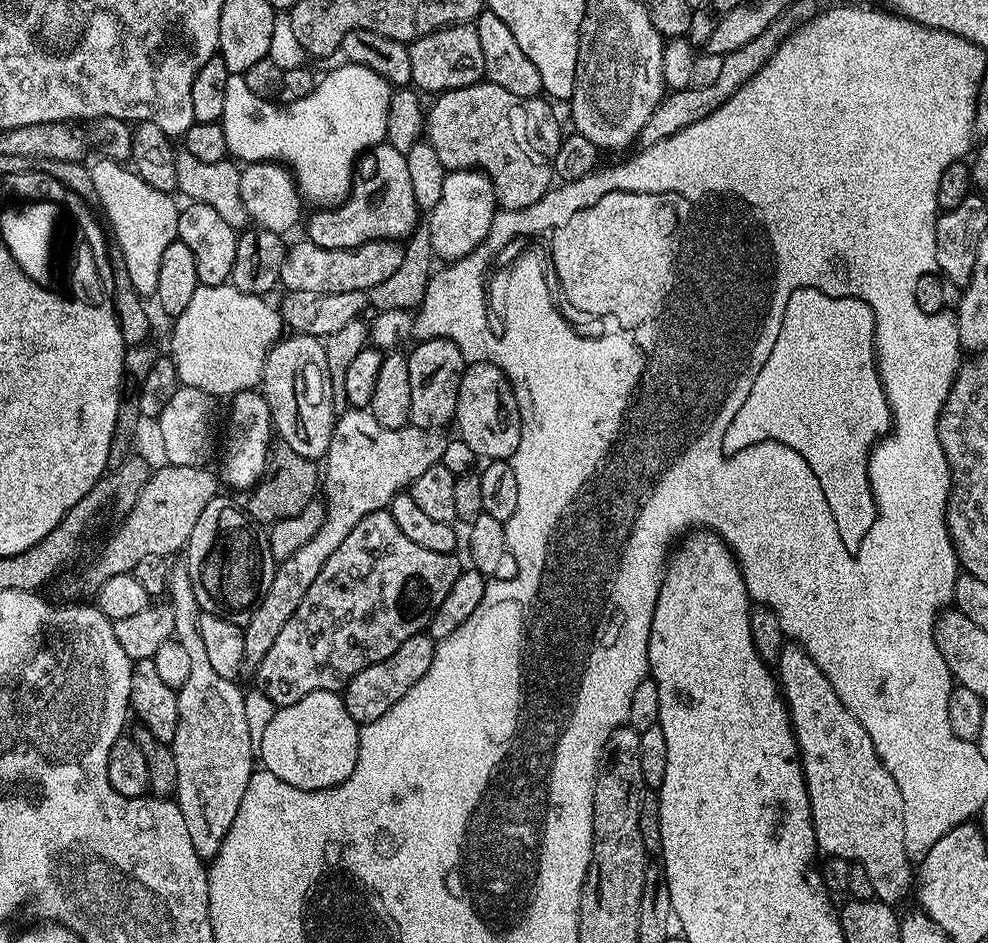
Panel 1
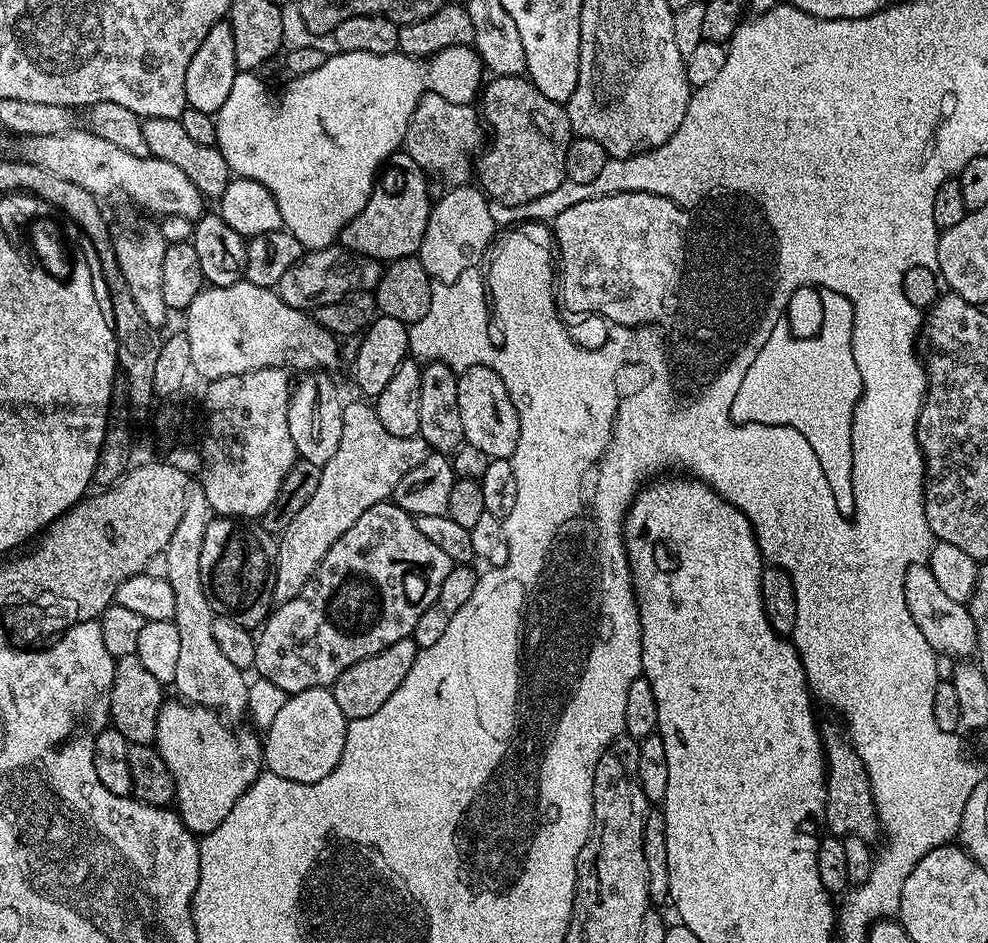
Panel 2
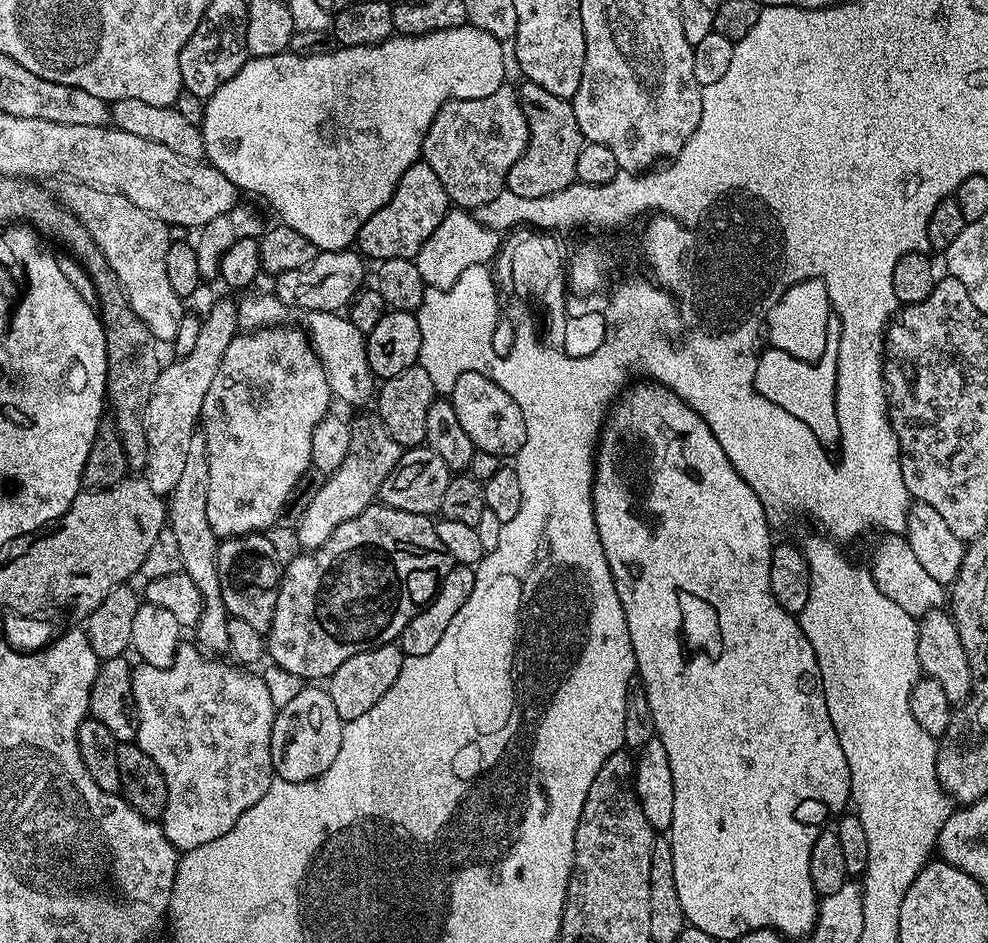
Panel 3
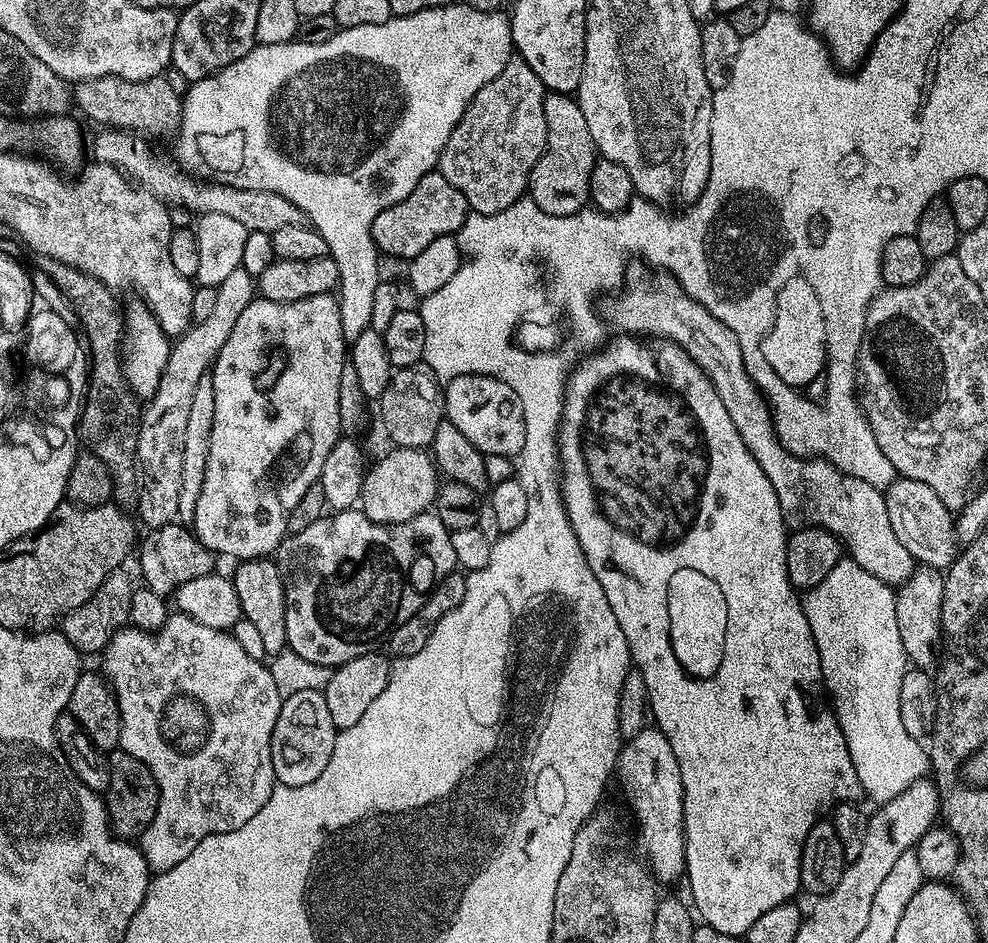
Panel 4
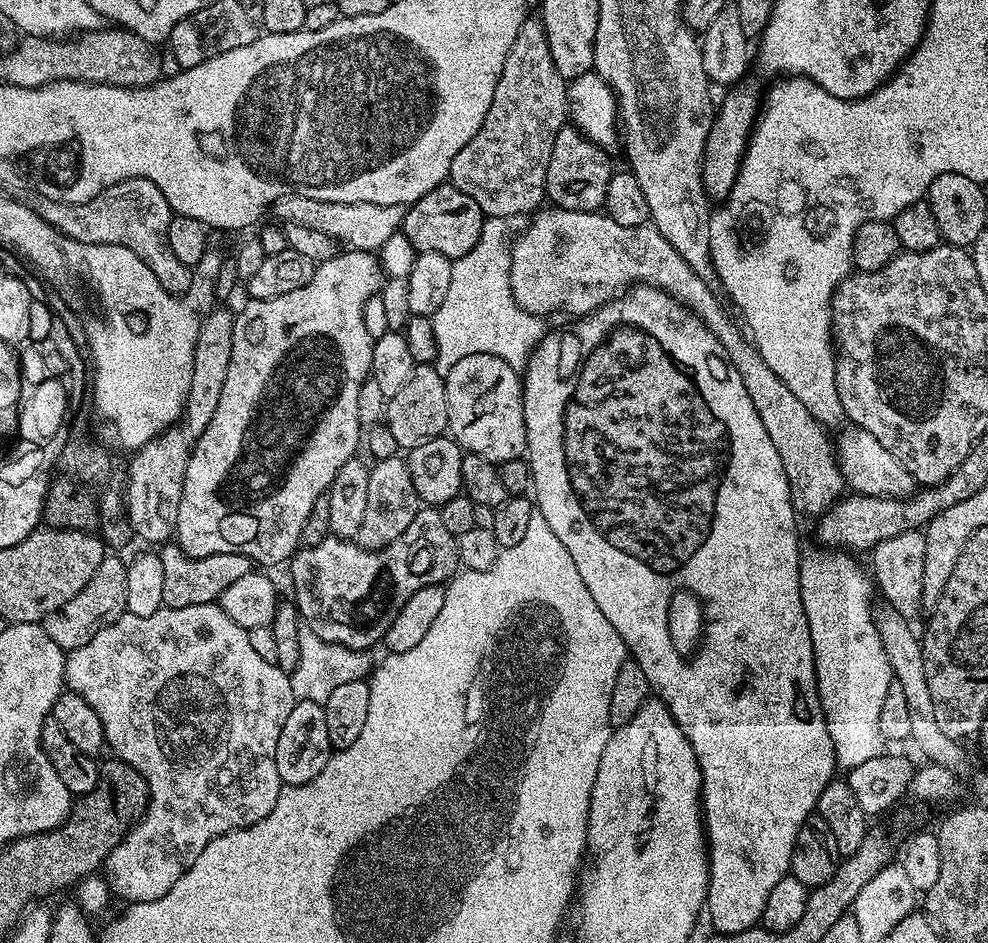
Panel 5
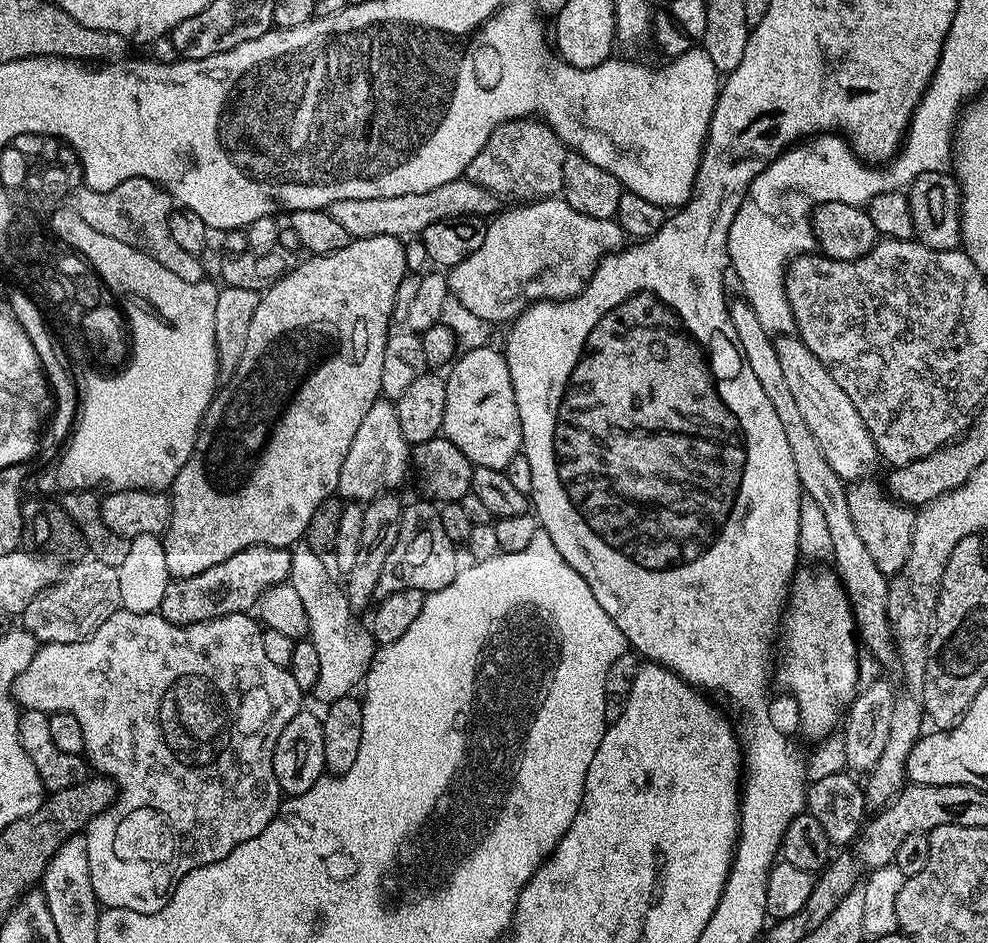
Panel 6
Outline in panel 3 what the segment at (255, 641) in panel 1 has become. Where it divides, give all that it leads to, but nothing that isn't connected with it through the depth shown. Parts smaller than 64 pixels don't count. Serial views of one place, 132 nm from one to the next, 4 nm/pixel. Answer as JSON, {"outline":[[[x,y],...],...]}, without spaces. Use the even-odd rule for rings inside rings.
{"outline":[[[379,415],[360,416],[352,420],[350,432],[349,453],[346,454],[342,464],[331,474],[327,475],[322,490],[314,497],[314,502],[306,506],[306,514],[294,525],[296,540],[304,550],[320,548],[334,534],[342,522],[348,522],[362,510],[371,508],[379,497],[382,482],[386,482],[386,474],[394,470],[401,454],[401,446],[390,438],[390,430],[381,422]]]}

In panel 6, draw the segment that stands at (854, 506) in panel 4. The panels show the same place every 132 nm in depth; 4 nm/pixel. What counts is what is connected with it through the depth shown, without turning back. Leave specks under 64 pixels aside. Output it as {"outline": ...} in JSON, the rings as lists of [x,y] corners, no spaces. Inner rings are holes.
{"outline":[[[541,198],[521,203],[516,208],[497,211],[487,221],[488,229],[482,246],[466,258],[466,262],[458,262],[458,266],[447,269],[448,290],[451,299],[456,300],[470,314],[482,318],[489,325],[495,326],[505,320],[511,322],[538,300],[567,300],[581,292],[588,284],[594,270],[609,252],[617,251],[626,244],[624,231],[615,219],[603,220],[590,218],[586,214],[578,214],[563,198]]]}

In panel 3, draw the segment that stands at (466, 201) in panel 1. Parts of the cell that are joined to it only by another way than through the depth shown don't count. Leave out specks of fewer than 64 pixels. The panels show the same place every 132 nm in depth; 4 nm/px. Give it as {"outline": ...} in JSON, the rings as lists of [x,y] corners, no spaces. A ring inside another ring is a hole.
{"outline":[[[450,210],[442,218],[438,230],[426,238],[422,250],[418,250],[414,261],[422,282],[428,288],[449,288],[470,270],[470,266],[487,265],[502,248],[502,236],[497,229],[488,228],[477,222],[468,210]]]}

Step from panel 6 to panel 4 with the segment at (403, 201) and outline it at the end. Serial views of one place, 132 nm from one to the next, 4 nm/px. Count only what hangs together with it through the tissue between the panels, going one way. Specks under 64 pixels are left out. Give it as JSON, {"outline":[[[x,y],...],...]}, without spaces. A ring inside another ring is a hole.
{"outline":[[[104,128],[97,132],[100,133],[90,140],[91,159],[97,164],[108,164],[111,168],[117,168],[129,180],[139,184],[173,209],[185,208],[186,211],[197,214],[227,214],[229,218],[242,222],[248,232],[262,234],[272,234],[281,226],[298,226],[305,223],[304,212],[298,210],[298,206],[294,206],[290,198],[274,194],[274,190],[242,190],[229,184],[201,182],[197,177],[189,176],[171,159],[168,161],[155,156],[151,146],[144,141],[147,139],[143,135],[133,135],[131,131],[119,128]]]}

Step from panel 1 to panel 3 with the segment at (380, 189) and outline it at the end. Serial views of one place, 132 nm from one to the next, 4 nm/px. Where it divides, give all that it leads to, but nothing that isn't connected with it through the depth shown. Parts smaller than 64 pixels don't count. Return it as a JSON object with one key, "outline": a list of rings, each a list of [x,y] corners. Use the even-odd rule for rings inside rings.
{"outline":[[[417,162],[408,167],[400,179],[396,192],[362,226],[358,237],[358,248],[369,261],[381,262],[386,259],[404,258],[411,260],[422,250],[426,238],[438,230],[442,218],[450,211],[450,201],[438,174],[427,162]]]}

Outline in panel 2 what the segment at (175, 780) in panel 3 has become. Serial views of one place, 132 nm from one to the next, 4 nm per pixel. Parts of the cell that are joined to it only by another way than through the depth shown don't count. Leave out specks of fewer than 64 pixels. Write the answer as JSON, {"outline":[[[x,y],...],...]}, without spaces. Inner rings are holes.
{"outline":[[[176,700],[161,703],[154,747],[176,780],[174,804],[180,820],[203,838],[224,821],[238,798],[260,777],[264,750],[259,735],[240,732],[235,736],[215,711]]]}

